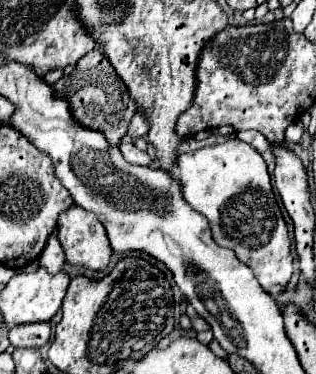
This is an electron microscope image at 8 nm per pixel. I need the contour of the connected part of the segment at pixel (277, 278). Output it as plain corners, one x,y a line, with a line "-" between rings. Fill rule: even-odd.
229,138
223,144
205,146
193,154
179,154
175,166
179,180
183,182
185,200
209,220
213,240
219,246
231,248
235,256
253,270
265,292
277,302
291,278
293,256
287,224
273,194
267,164
261,154
247,142

